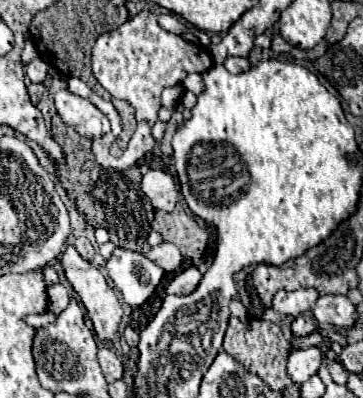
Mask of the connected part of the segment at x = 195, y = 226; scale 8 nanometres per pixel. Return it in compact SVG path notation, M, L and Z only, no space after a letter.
M177 203L173 213L155 211L155 219L151 225L161 237L181 249L181 255L189 259L193 265L199 263L199 259L205 253L207 247L207 231L199 227L199 223L187 213L187 209Z

